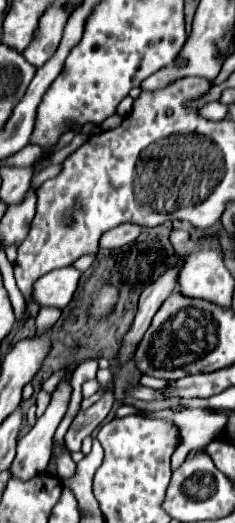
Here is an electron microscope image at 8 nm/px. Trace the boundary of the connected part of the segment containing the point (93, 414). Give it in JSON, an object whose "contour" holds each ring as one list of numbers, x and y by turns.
{"contour":[[113,382,105,386,105,392,103,396,87,410,81,410,75,420,71,422,67,434,65,434,65,446,69,452,77,452,81,450,81,442,93,434,93,430,107,418,107,414,111,412,111,406,113,406,113,392,115,386]]}

